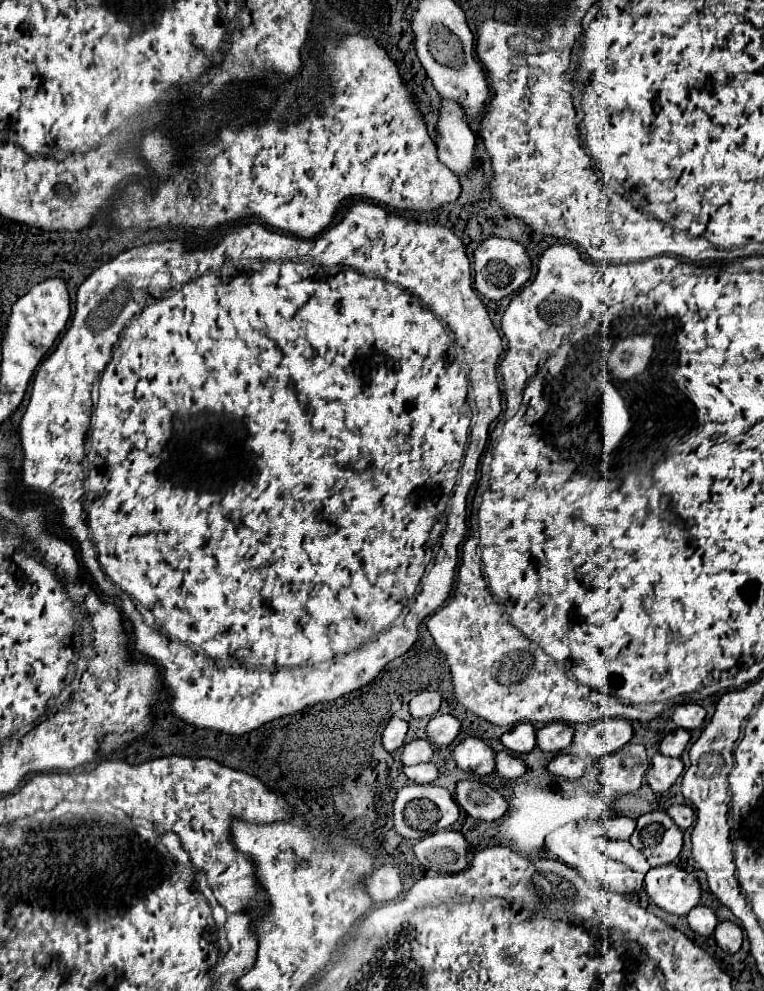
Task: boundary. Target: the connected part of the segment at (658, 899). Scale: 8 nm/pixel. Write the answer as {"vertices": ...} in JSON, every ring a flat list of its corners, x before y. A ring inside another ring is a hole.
{"vertices":[[675,864,651,868,645,876,645,892,661,910,677,916,687,916,701,896,695,874]]}

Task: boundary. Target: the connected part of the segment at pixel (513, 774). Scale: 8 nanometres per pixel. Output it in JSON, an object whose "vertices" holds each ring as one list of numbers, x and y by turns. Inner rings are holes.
{"vertices":[[507,750,499,752,499,754,495,756,495,762,497,762,495,770,497,770,497,774,503,776,503,778,519,778,519,776,523,776,523,774,527,772,525,762,519,760,517,756,513,756,513,754,507,752]]}

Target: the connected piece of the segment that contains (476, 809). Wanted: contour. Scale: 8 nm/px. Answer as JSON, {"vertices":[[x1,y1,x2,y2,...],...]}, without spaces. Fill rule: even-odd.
{"vertices":[[461,780,455,800,469,816,483,822,495,822,507,812,507,800,477,780]]}

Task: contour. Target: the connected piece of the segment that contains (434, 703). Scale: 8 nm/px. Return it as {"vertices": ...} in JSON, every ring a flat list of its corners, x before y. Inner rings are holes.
{"vertices":[[421,692,409,702,409,710,415,718,433,716,441,706,441,696,437,692]]}

